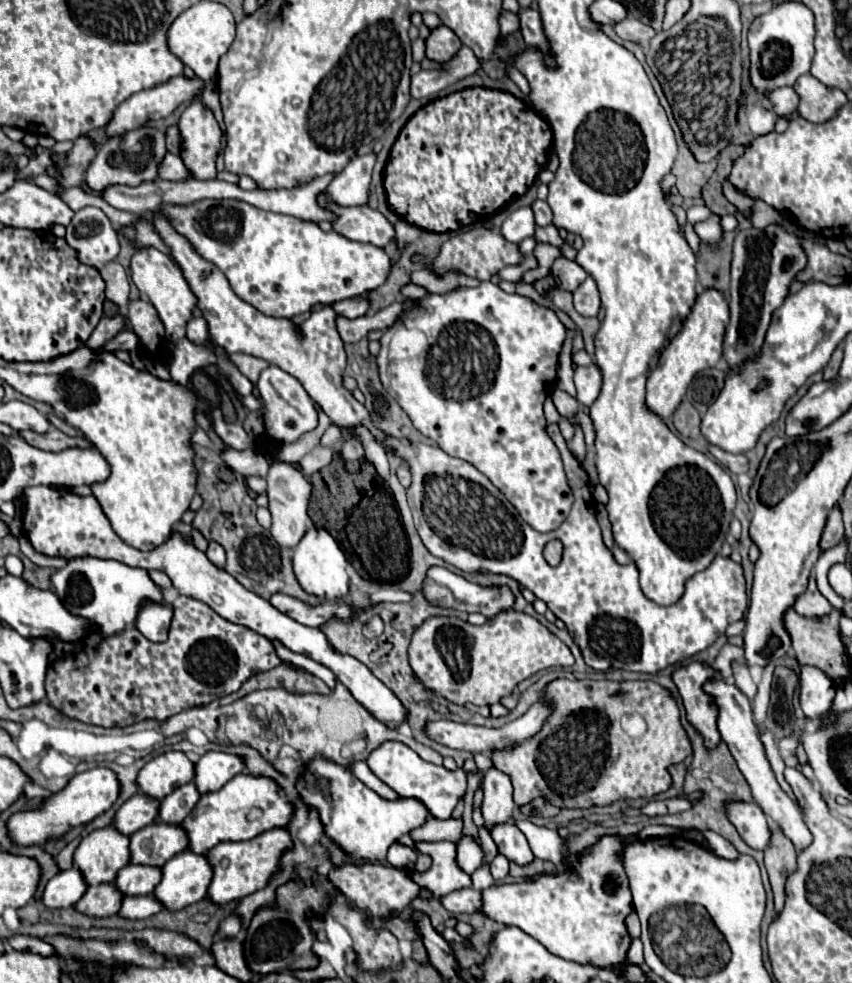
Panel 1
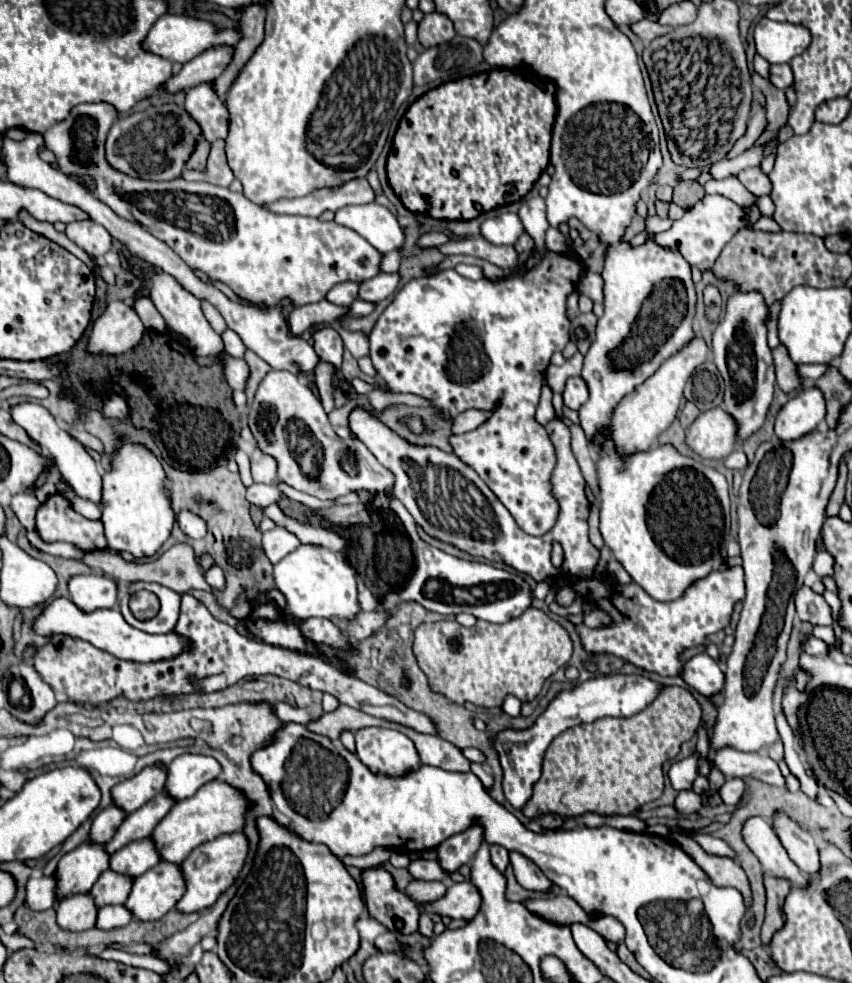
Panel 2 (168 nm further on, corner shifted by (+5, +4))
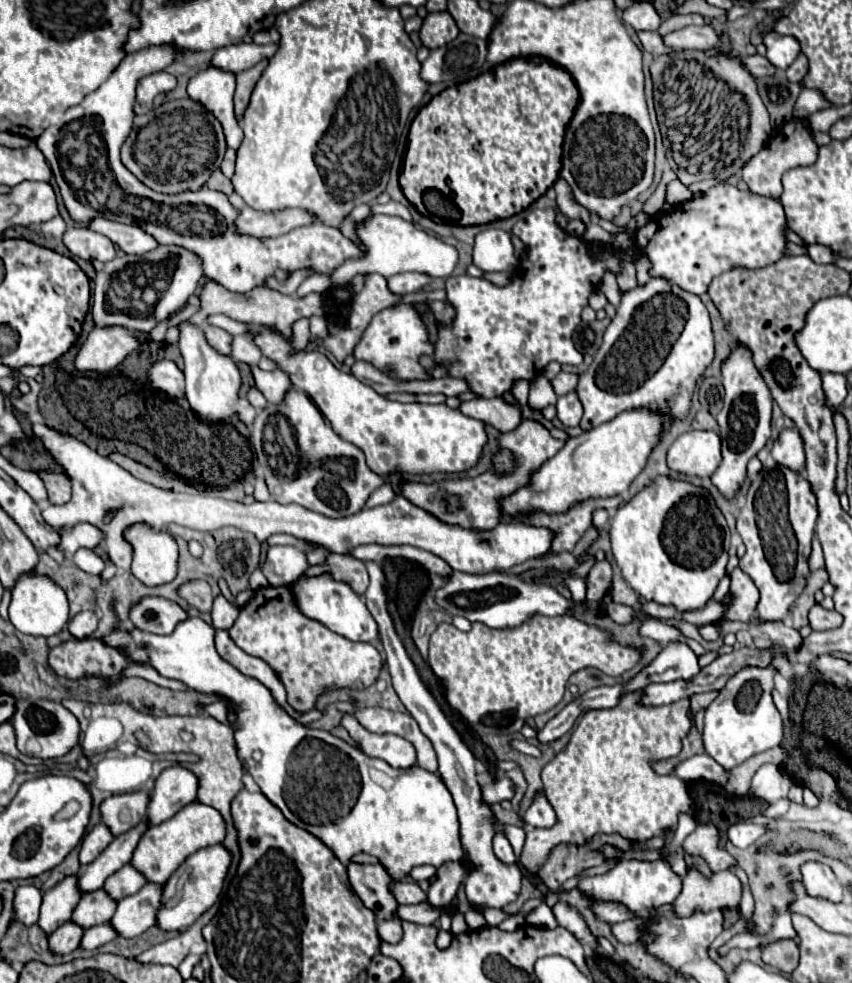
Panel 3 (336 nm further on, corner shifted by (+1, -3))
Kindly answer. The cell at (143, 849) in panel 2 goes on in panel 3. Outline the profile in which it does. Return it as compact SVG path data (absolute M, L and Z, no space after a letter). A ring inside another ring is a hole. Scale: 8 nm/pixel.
M125 865L105 881L103 889L111 899L121 901L123 897L137 893L143 885L145 885L145 877L139 871L135 871L131 865Z

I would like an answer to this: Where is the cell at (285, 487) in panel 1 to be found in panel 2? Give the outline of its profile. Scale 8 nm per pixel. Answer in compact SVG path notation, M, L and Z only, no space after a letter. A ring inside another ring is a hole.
M273 528L269 532L263 532L263 550L267 558L277 564L281 558L285 558L289 552L293 552L299 546L299 538L291 534L287 528Z

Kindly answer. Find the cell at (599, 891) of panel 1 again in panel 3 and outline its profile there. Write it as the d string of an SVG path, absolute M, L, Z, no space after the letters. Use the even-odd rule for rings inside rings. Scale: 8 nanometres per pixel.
M429 903L399 905L397 907L397 917L401 921L411 921L411 923L419 923L419 925L431 925L431 923L435 923L441 913L443 913L441 909L435 909Z

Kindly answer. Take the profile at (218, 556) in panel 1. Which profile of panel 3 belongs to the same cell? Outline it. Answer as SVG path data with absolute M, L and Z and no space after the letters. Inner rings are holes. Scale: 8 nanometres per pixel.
M219 595L213 603L213 609L211 609L213 629L229 631L229 627L233 627L233 623L235 623L237 615L239 615L239 609L235 605L231 605L223 595Z

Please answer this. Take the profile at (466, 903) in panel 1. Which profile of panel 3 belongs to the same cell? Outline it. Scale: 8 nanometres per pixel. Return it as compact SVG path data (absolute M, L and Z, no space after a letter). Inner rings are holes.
M393 881L389 885L389 891L393 891L393 897L397 899L397 903L423 903L427 901L425 891L417 885L417 883L397 883Z

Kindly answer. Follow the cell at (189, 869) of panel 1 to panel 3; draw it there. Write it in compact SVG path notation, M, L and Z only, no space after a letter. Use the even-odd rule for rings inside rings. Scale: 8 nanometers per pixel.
M147 883L135 895L117 903L115 915L109 921L119 937L135 939L157 923L157 909L161 907L161 885Z

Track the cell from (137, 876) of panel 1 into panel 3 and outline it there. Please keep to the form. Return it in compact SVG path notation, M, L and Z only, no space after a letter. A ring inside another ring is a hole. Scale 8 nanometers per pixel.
M103 889L85 893L81 897L81 901L77 903L77 907L71 915L71 921L77 923L81 929L103 925L103 923L111 921L115 907L117 907L117 903Z

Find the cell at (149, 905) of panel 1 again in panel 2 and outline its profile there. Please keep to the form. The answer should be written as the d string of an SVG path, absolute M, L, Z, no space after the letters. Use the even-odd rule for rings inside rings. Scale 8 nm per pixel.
M119 904L119 906L103 906L99 908L99 914L97 914L97 928L103 928L103 930L113 930L113 928L121 928L125 924L129 924L133 920L133 916L129 916L129 912L125 912L125 906Z

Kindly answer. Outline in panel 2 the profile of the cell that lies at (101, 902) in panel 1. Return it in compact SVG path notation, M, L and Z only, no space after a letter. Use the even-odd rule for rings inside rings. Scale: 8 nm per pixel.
M89 892L67 896L57 904L57 924L63 930L89 930L97 922L97 904L93 904L93 896Z

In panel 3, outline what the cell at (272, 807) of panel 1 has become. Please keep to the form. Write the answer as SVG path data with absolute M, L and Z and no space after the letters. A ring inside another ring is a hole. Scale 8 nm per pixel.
M191 803L187 807L183 807L177 815L173 815L169 821L157 825L157 827L149 827L135 851L133 857L129 861L131 867L137 867L137 871L141 871L141 875L145 875L147 883L155 883L155 885L165 885L165 881L171 877L171 873L195 851L209 847L209 845L217 845L221 843L225 837L225 821L223 817L209 805L203 803Z

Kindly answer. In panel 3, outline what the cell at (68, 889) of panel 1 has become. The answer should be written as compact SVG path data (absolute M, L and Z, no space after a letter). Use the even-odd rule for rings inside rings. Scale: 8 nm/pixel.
M19 885L13 899L13 919L21 921L23 925L35 925L39 919L43 893L33 885Z

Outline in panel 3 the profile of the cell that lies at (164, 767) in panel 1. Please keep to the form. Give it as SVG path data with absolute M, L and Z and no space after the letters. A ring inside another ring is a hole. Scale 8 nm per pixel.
M123 793L107 797L99 811L101 823L105 823L113 837L131 831L137 823L141 823L147 815L149 795L147 793Z

